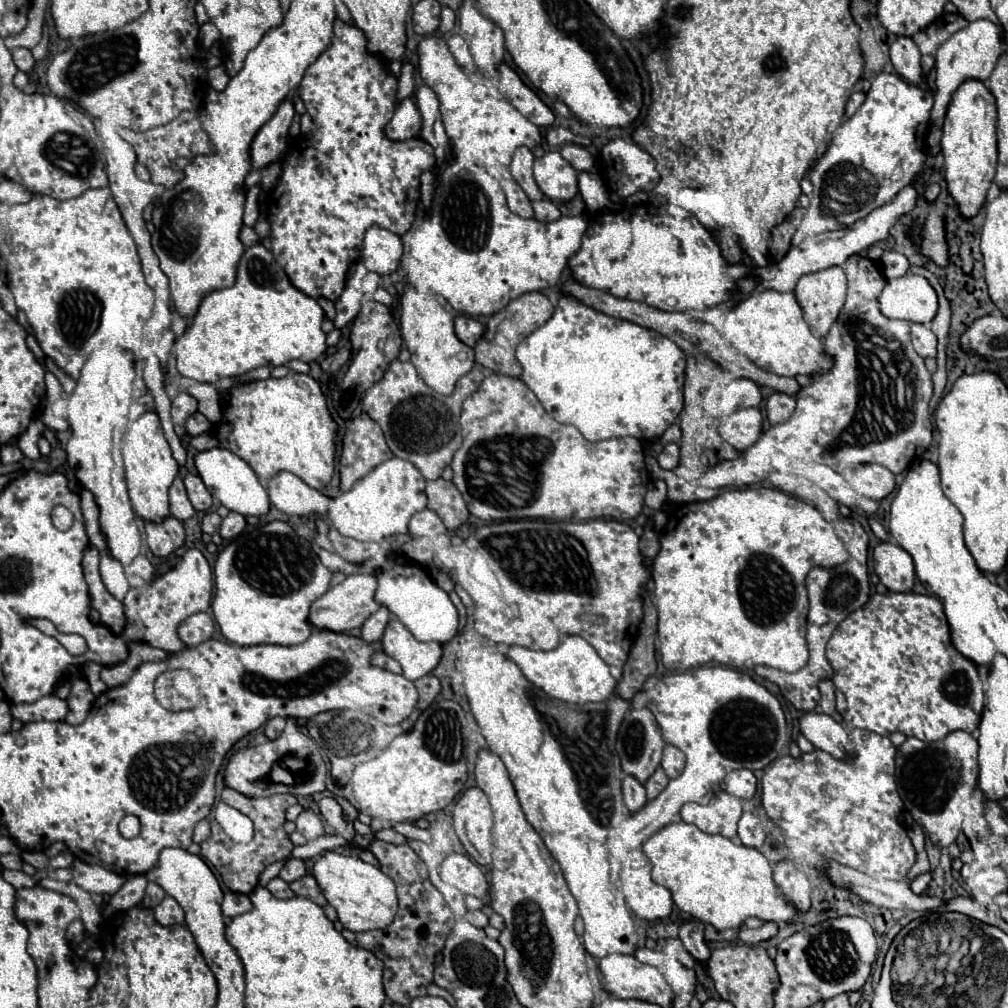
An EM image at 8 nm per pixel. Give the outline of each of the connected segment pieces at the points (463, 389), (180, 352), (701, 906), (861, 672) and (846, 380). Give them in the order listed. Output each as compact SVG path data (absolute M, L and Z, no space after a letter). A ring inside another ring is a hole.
M394 359L394 361L390 363L388 371L384 373L384 377L382 377L378 383L374 383L374 385L366 391L366 395L364 395L364 399L362 399L362 409L382 427L390 451L392 451L396 457L414 463L414 465L418 467L418 471L424 475L426 481L434 481L434 479L438 479L438 477L442 475L442 471L452 463L452 455L454 455L454 451L460 447L460 439L462 439L462 437L460 437L460 407L462 407L464 399L466 399L472 391L476 391L476 389L480 387L482 379L484 379L482 369L480 369L480 367L474 367L470 373L466 373L464 377L458 379L456 389L454 389L452 395L440 395L440 393L436 393L434 389L430 389L430 387L422 381L422 377L416 373L416 369L414 369L414 365L412 365L410 361L404 363L404 361L400 361L400 359Z
M256 243L244 251L236 273L236 283L228 289L212 291L210 295L206 295L188 329L180 337L176 337L176 369L188 379L200 383L216 383L224 377L240 377L260 365L276 367L286 365L292 359L302 359L310 363L326 351L326 335L320 329L322 319L324 311L318 301L292 287L282 267L274 261L272 253L262 243Z
M680 821L652 835L644 843L644 853L652 863L652 879L672 891L676 907L702 923L710 923L716 929L738 929L748 917L758 917L762 921L774 923L790 923L800 913L790 901L786 901L784 893L772 879L772 867L768 865L768 859L758 849L746 845L732 845L728 837L710 835L700 831L696 825Z
M918 593L874 595L864 607L848 615L832 633L826 645L826 657L834 669L836 709L852 729L866 729L878 735L894 731L922 741L940 741L954 731L972 733L982 719L984 683L972 661L964 659L950 641L950 627L936 597Z
M854 255L842 267L848 275L848 297L838 321L824 339L826 353L834 357L834 367L824 375L812 377L812 385L800 389L796 395L796 411L788 421L763 432L760 441L740 453L740 457L708 469L698 479L698 485L714 489L756 485L772 473L770 459L764 457L770 457L770 453L778 449L788 457L824 463L836 473L842 473L848 465L878 463L898 475L910 469L916 457L932 443L928 413L932 375L924 367L924 359L916 355L912 347L910 323L900 319L890 321L880 313L876 295L884 289L886 279L874 261ZM868 327L872 327L874 335L860 335L866 333ZM890 341L896 341L902 349L890 351ZM898 359L908 361L904 373Z

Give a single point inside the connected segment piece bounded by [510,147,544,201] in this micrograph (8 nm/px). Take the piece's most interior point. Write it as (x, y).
(521, 168)

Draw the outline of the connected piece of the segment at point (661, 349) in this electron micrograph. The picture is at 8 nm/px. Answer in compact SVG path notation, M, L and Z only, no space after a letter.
M560 297L550 321L518 345L516 359L522 365L522 381L534 391L546 413L558 423L574 425L588 441L626 435L644 441L656 439L668 423L672 425L678 419L684 407L686 353L674 341L636 323L598 313L572 297Z

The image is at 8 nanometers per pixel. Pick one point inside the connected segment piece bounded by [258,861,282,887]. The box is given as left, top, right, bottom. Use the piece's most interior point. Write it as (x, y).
(271, 871)

